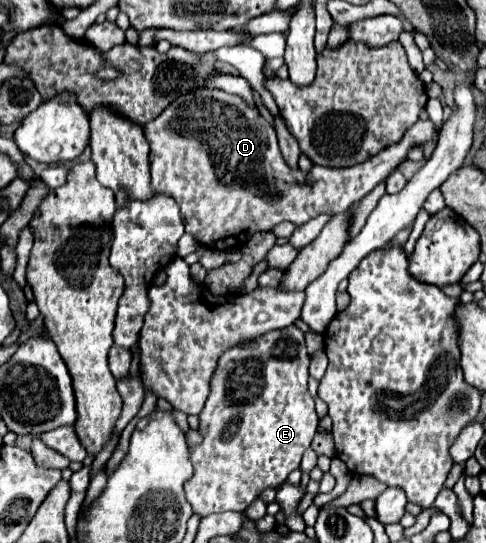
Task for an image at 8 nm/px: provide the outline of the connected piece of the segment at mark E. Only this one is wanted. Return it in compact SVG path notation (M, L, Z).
M298 326L272 330L256 340L240 342L220 356L210 380L210 396L200 412L200 434L204 442L190 456L194 476L184 484L194 514L204 518L214 512L244 512L264 488L278 488L300 466L302 454L310 446L318 426L314 398L308 392L308 364L310 356L304 344L304 332Z

